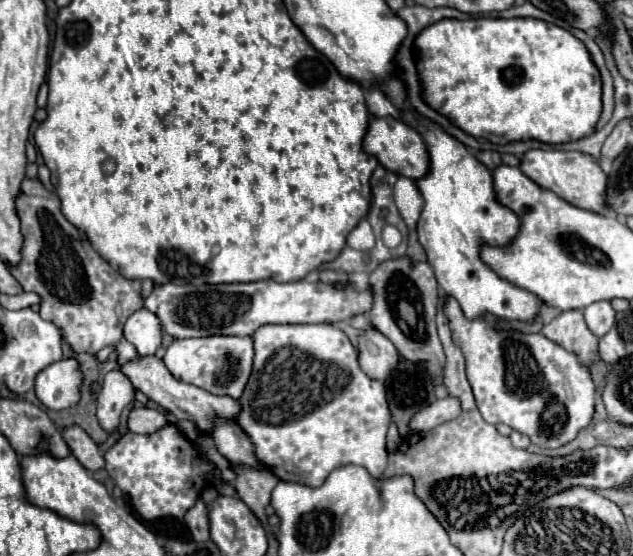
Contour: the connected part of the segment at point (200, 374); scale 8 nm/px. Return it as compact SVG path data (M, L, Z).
M223 334L207 338L177 338L165 350L163 362L177 380L185 380L217 396L239 398L253 370L253 338Z

